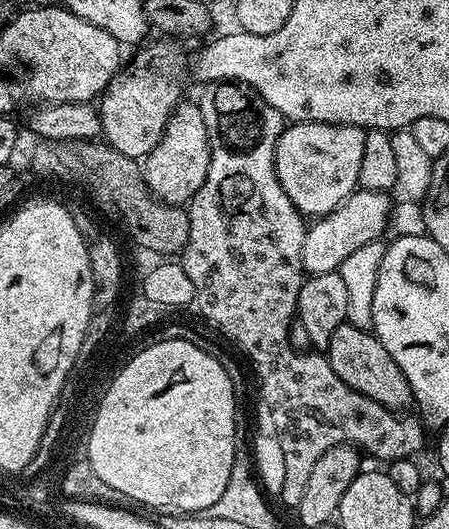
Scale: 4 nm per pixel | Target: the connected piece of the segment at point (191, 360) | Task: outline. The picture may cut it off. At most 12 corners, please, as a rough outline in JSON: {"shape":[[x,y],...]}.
{"shape":[[197,341],[126,366],[86,458],[103,487],[204,512],[236,391]]}

